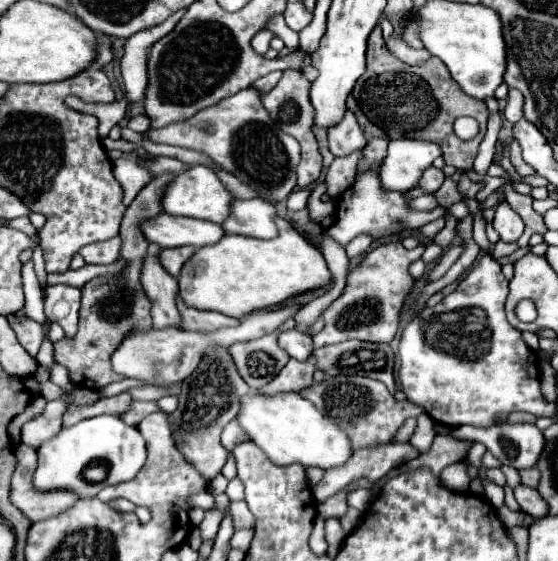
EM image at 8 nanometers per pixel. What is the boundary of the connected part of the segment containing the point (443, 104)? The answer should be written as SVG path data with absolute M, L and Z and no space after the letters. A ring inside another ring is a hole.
M377 25L369 37L369 49L367 49L367 73L357 81L353 87L353 97L357 99L361 111L379 125L389 139L433 139L443 149L443 159L447 165L453 165L455 169L467 171L473 167L473 159L477 155L479 143L483 141L485 129L487 129L487 107L483 101L477 101L461 91L461 87L451 79L447 67L433 57L423 67L411 67L393 57L383 39L381 39L381 27ZM383 73L397 73L397 75L383 75ZM369 81L375 83L375 87L369 87ZM373 97L373 99L365 99ZM461 115L469 115L479 121L481 133L471 141L461 141L453 133L453 121Z

